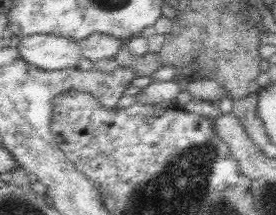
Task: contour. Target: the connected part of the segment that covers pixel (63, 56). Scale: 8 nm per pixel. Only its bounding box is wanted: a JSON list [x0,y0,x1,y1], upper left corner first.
[17,34,83,71]

